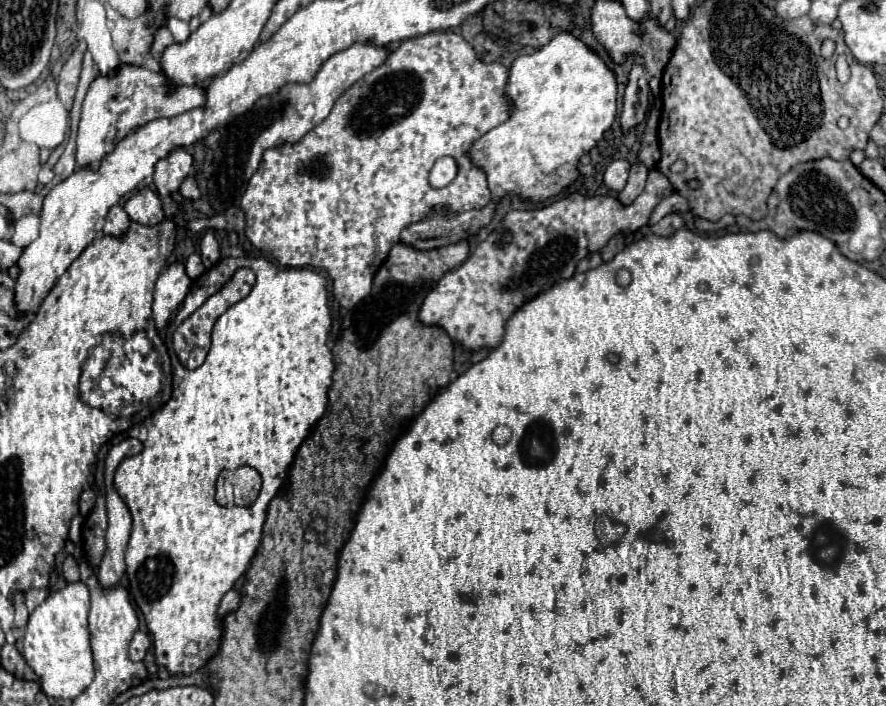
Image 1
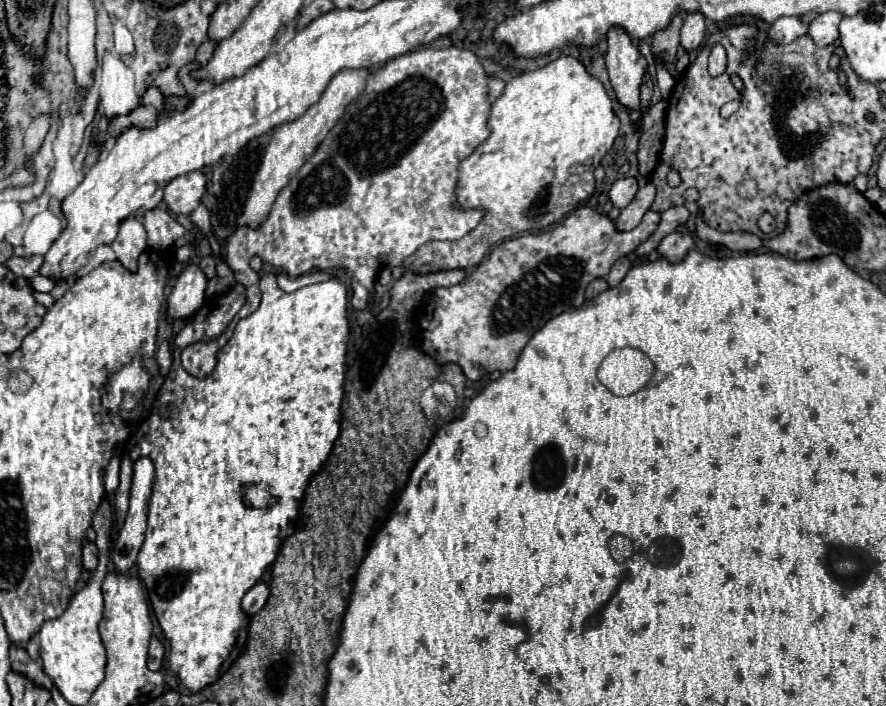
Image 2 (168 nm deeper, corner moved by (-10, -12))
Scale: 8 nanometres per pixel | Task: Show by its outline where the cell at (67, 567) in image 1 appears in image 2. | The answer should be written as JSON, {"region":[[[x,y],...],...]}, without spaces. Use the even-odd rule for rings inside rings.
{"region":[[[87,542],[83,548],[83,566],[91,572],[97,568],[97,546],[93,542]]]}

